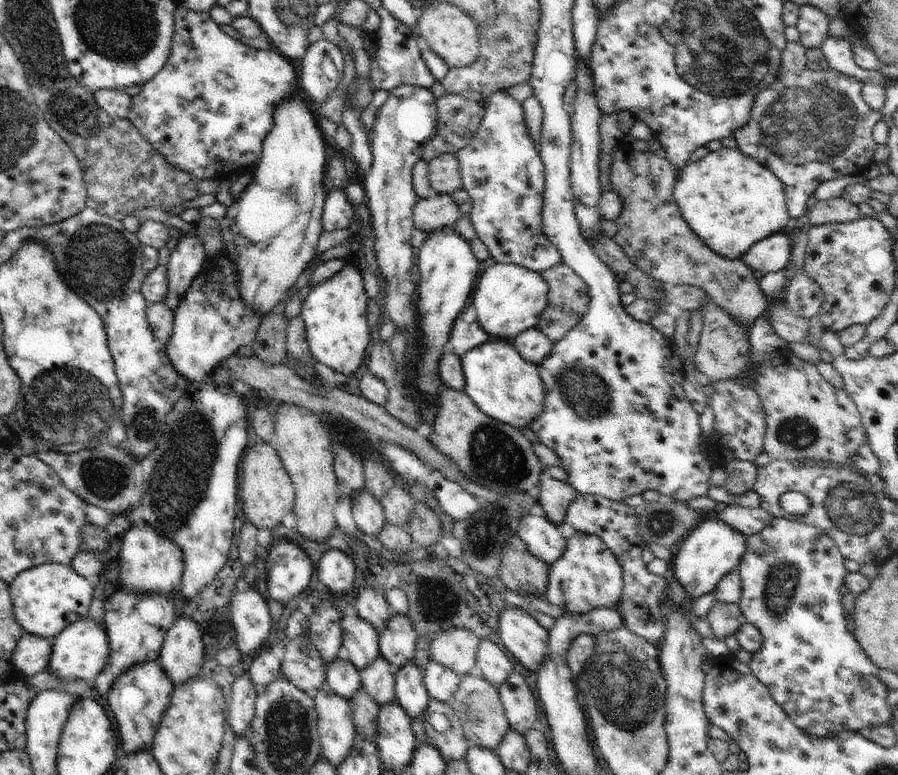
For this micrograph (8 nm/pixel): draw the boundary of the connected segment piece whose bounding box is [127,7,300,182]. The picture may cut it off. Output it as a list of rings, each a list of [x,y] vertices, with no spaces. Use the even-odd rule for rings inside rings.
[[[177,7],[173,15],[175,23],[172,54],[163,70],[160,70],[143,90],[132,97],[127,119],[173,166],[189,173],[196,182],[203,179],[235,179],[246,168],[259,163],[263,143],[274,127],[275,111],[287,101],[294,101],[298,77],[296,64],[290,62],[274,48],[256,50],[240,40],[231,38],[212,20],[209,12],[195,12]]]

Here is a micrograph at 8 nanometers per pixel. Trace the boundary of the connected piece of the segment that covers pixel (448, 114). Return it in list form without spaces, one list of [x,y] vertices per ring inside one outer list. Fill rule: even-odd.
[[[460,94],[438,98],[436,135],[425,144],[421,159],[430,163],[443,153],[456,155],[472,141],[484,116],[484,104],[465,100]]]

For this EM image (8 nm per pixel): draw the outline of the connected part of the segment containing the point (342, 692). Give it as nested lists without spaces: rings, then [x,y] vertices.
[[[342,654],[328,665],[324,687],[350,702],[353,695],[362,687],[359,670]]]

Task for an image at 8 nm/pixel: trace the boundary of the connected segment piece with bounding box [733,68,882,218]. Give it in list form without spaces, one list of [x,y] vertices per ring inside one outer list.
[[[808,68],[800,73],[780,72],[777,80],[763,92],[760,92],[754,100],[753,108],[750,114],[750,121],[743,128],[735,131],[733,135],[738,143],[737,148],[748,157],[754,158],[761,166],[770,170],[783,184],[785,191],[785,204],[788,210],[789,218],[800,218],[807,214],[806,201],[814,195],[815,190],[825,181],[837,179],[841,176],[848,175],[865,175],[868,168],[873,164],[873,157],[877,150],[877,143],[873,140],[873,129],[875,125],[882,119],[880,111],[871,110],[868,104],[862,99],[861,89],[863,84],[856,78],[839,74],[834,70],[828,69],[824,71],[814,72]]]

